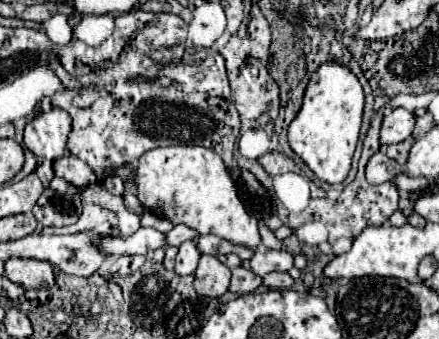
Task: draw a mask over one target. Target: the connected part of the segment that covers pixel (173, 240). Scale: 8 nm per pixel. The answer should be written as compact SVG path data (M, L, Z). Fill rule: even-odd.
M176 224L168 234L166 234L166 242L168 242L168 246L180 246L180 244L184 244L186 240L194 240L194 238L198 238L200 234L196 234L196 230L192 230L192 228L188 228L188 226L180 226L180 224Z

